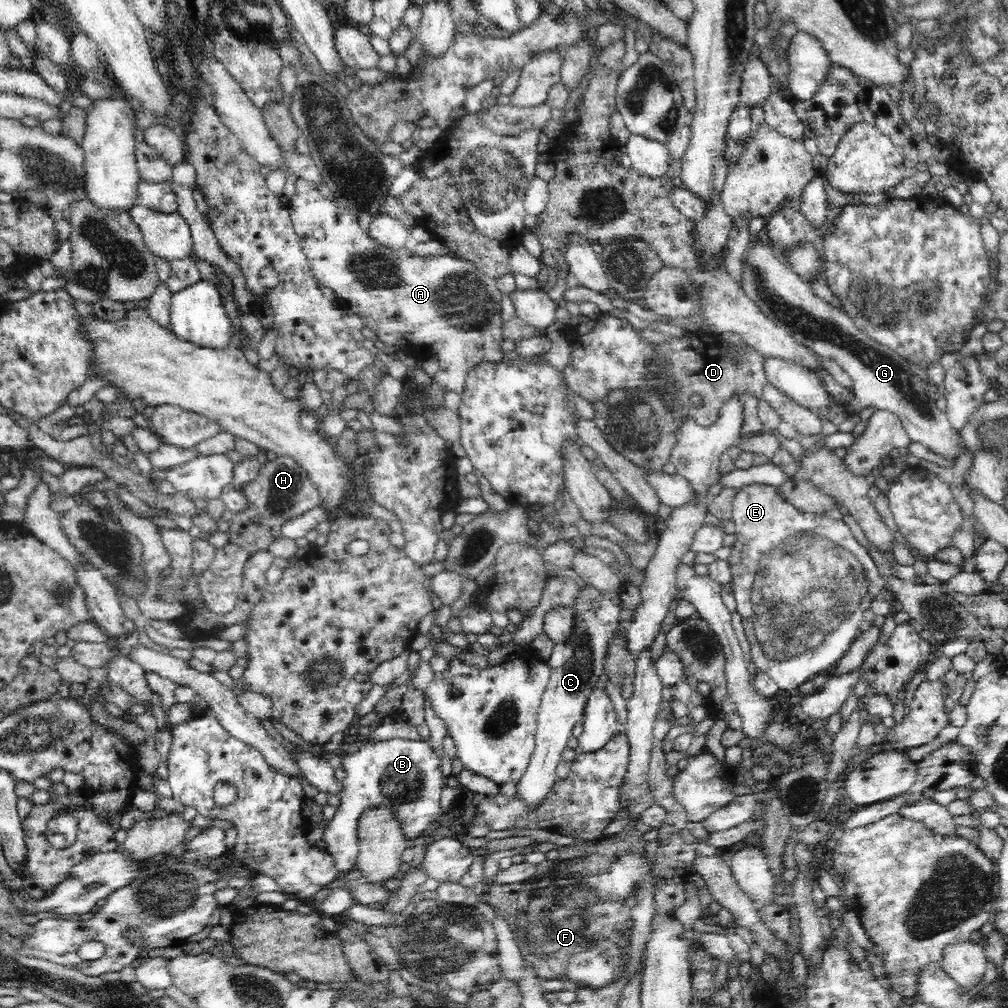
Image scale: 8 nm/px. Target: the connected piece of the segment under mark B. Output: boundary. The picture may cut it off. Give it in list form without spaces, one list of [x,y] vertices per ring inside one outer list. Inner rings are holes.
[[[393,738],[386,742],[362,744],[358,752],[342,756],[342,768],[346,770],[340,792],[342,804],[328,822],[323,837],[325,851],[333,857],[339,873],[348,874],[356,868],[360,852],[359,826],[364,814],[387,804],[400,823],[402,835],[411,844],[416,839],[422,839],[440,818],[440,793],[444,781],[440,771],[440,756],[434,753],[430,743]]]

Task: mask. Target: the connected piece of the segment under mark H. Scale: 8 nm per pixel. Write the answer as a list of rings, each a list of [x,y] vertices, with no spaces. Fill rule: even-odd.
[[[289,456],[266,460],[258,476],[252,482],[244,484],[243,495],[246,497],[247,507],[233,514],[228,521],[227,533],[230,543],[240,545],[251,554],[258,549],[268,551],[269,546],[280,537],[282,524],[286,520],[296,518],[323,502],[306,470]]]

